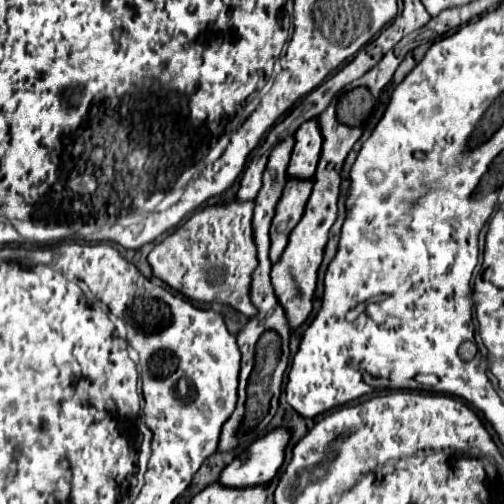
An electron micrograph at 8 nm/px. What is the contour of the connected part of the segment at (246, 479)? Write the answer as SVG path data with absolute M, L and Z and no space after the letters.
M278 426L254 440L242 450L220 474L220 484L244 488L270 482L284 464L284 450L292 438L292 430Z

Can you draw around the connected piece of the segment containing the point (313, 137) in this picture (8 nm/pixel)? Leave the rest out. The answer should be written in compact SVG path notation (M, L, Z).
M318 118L304 122L294 134L296 146L292 152L292 160L288 166L288 176L294 178L312 178L322 152L322 132L318 126Z

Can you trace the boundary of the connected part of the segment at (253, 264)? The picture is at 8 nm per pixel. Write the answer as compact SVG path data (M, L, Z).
M232 200L228 204L212 204L194 212L148 254L152 274L192 300L228 304L246 318L254 318L258 308L252 304L250 284L252 274L258 268L258 254L252 212L254 200Z

